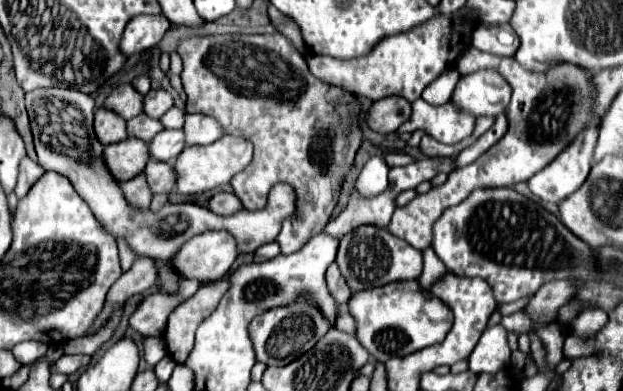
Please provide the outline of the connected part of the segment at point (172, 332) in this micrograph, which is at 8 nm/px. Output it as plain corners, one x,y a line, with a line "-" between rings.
209,283
207,287
199,287
199,291
191,299
181,303
169,315
163,337
169,345
171,357
177,363
183,363
189,357
195,343
195,329
203,319
211,315
211,311
215,311
227,289
229,283

